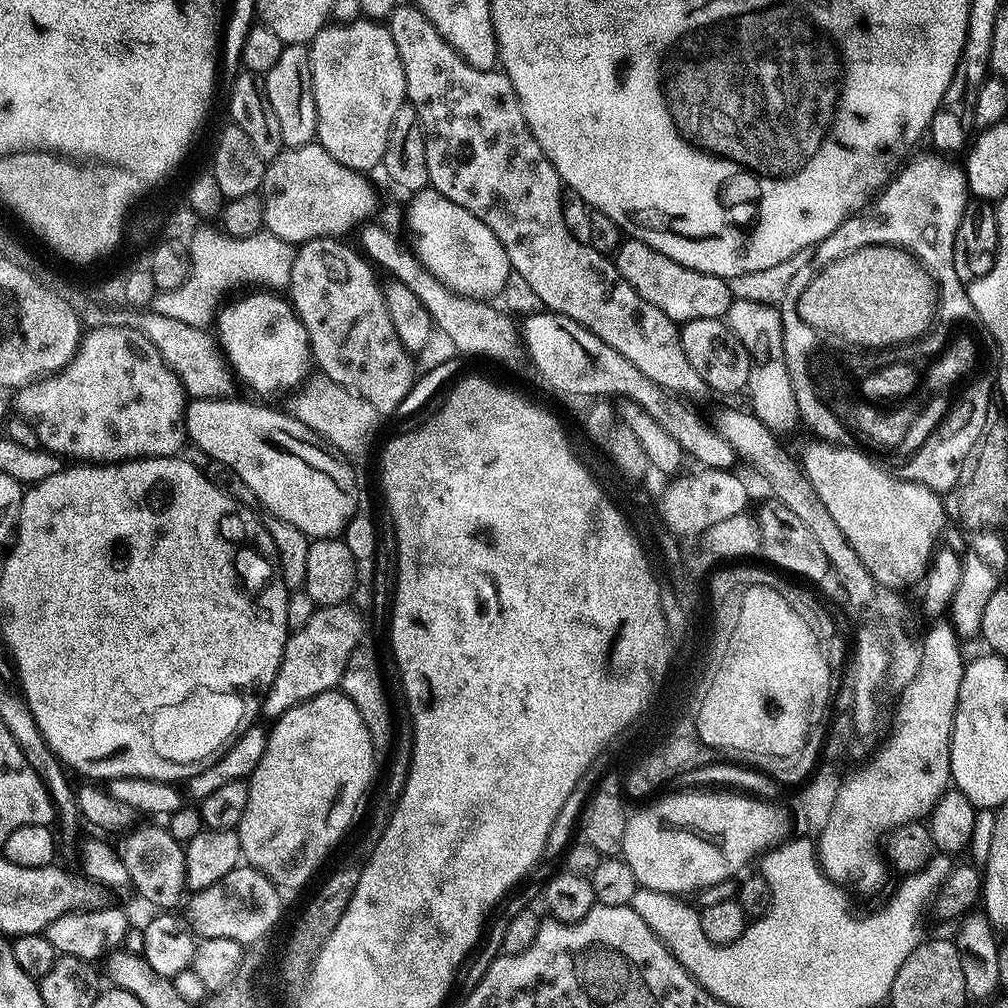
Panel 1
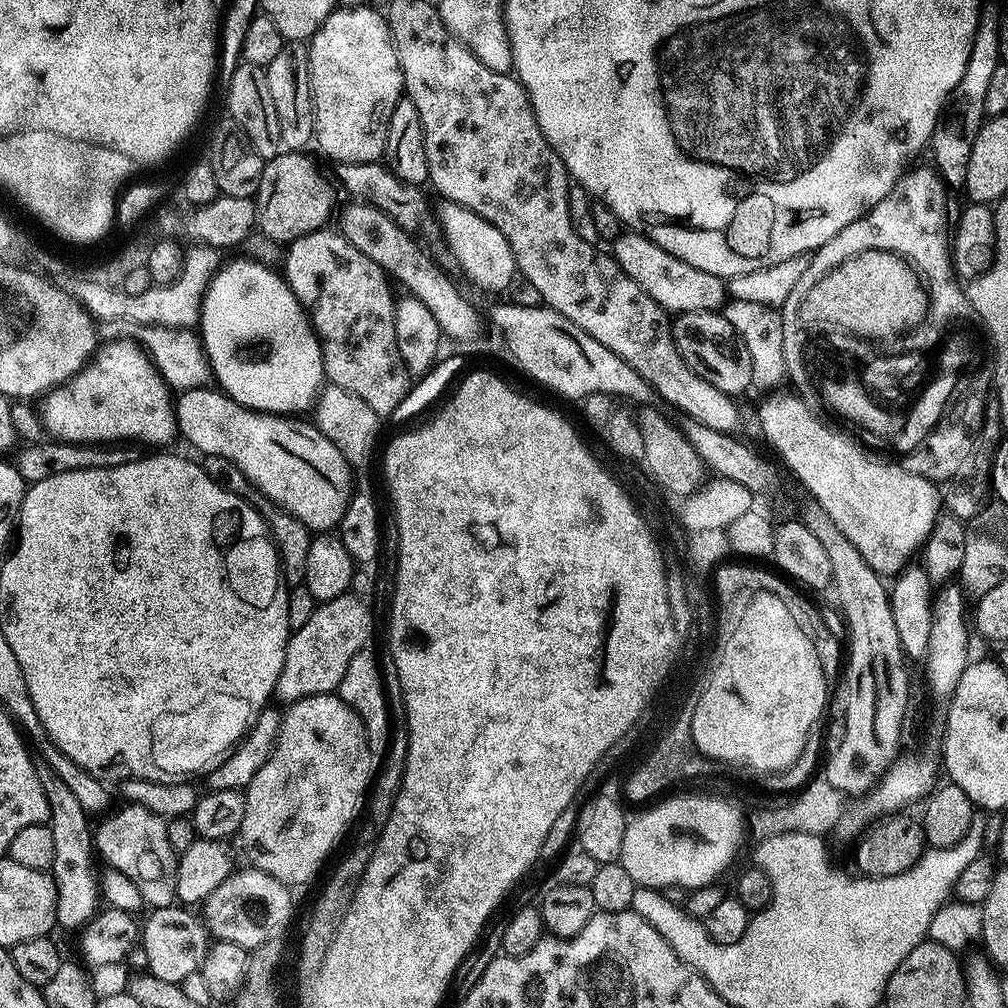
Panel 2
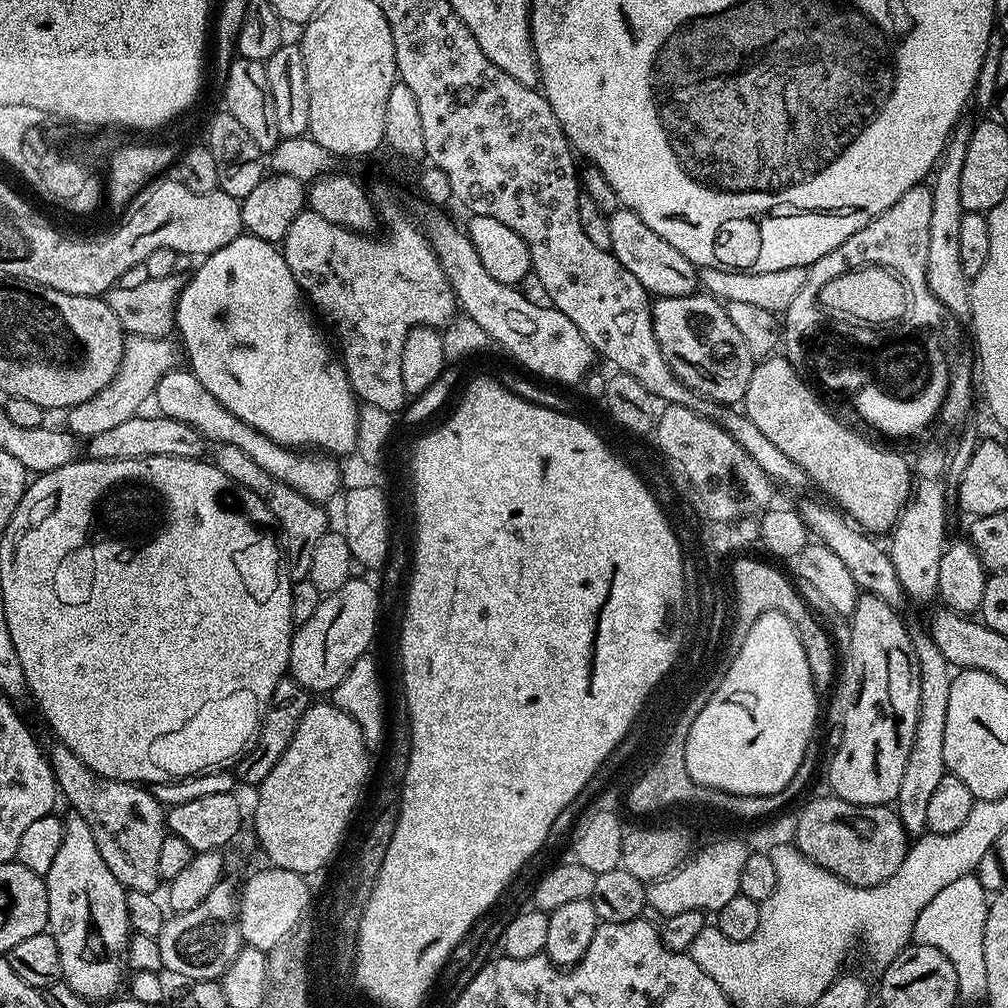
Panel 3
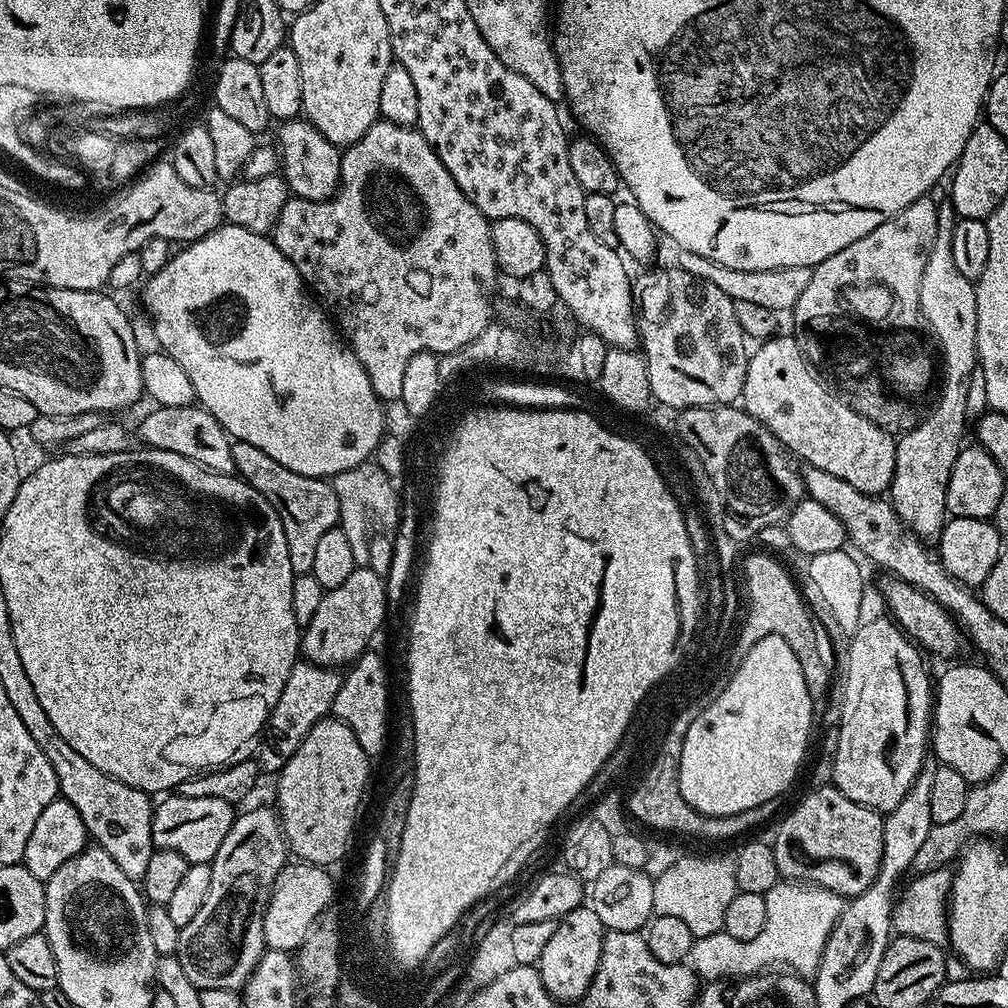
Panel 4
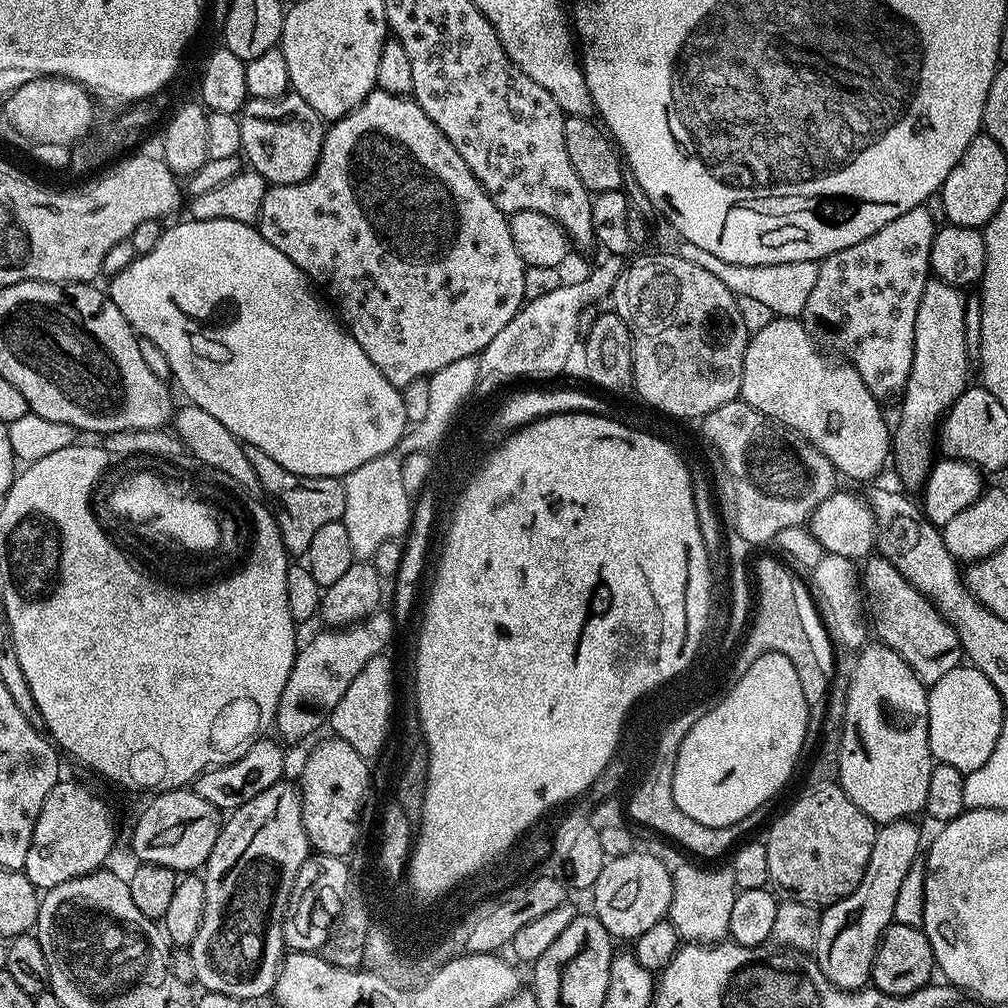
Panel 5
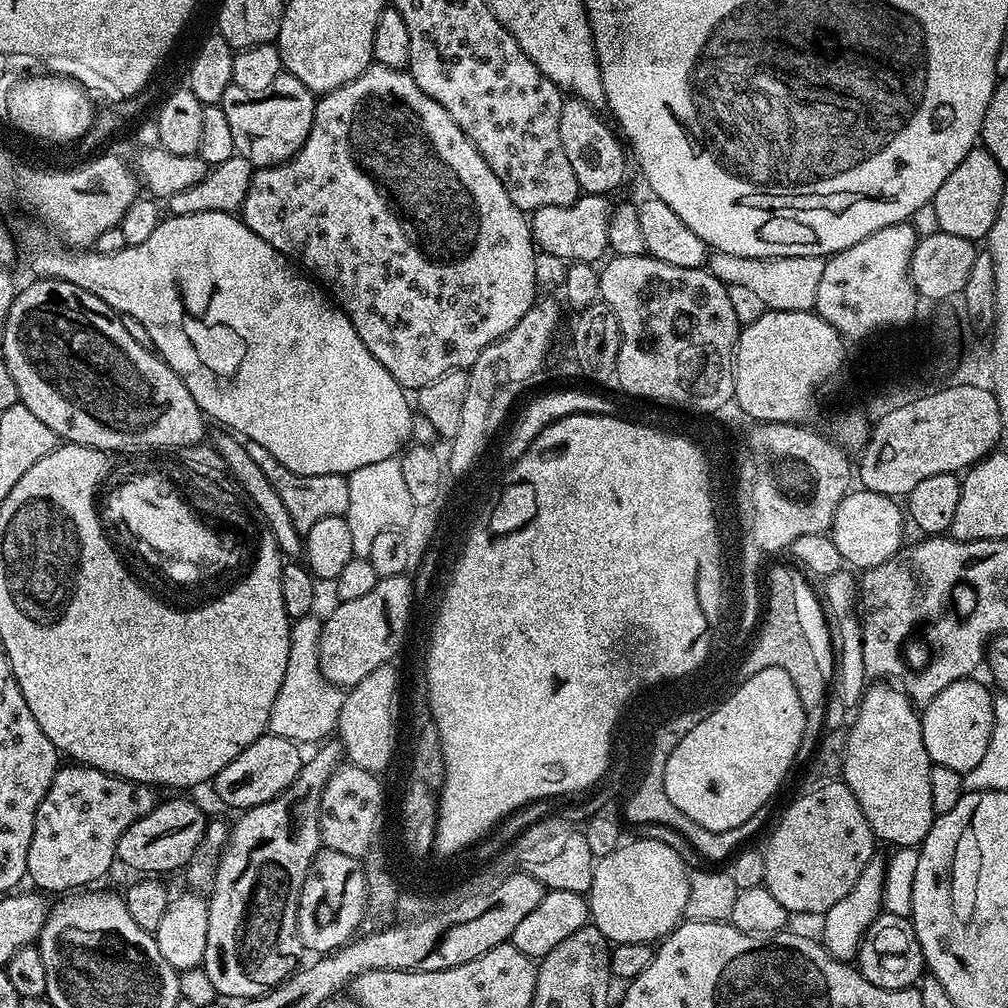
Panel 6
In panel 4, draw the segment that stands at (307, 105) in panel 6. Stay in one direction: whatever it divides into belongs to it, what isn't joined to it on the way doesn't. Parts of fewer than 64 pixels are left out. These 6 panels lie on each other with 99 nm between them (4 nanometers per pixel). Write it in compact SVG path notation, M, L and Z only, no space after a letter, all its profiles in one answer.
M297 118L286 120L279 125L280 133L277 134L275 143L278 145L278 168L284 177L284 183L292 196L301 196L303 200L328 200L335 196L336 189L340 187L340 158L341 149L331 144L313 124L307 119Z

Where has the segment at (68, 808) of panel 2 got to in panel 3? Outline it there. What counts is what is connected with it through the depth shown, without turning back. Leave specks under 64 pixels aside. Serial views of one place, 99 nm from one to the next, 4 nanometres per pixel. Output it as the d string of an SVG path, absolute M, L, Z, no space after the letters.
M69 811L63 817L62 846L54 854L54 862L46 877L48 886L48 926L54 942L58 942L58 954L62 958L63 983L93 1002L107 1001L117 995L116 987L125 979L126 957L130 933L133 931L127 916L127 891L114 878L114 870L106 866L106 858L98 854L98 842L94 842L92 828L77 812Z

